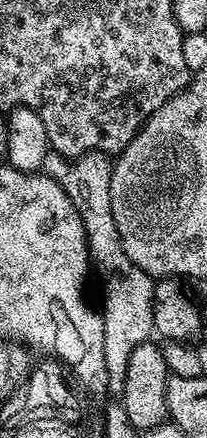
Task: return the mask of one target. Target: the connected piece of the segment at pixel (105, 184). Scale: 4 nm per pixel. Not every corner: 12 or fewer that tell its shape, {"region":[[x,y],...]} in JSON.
{"region":[[105,152],[46,153],[102,279],[106,392],[154,332],[155,277],[124,254]]}

